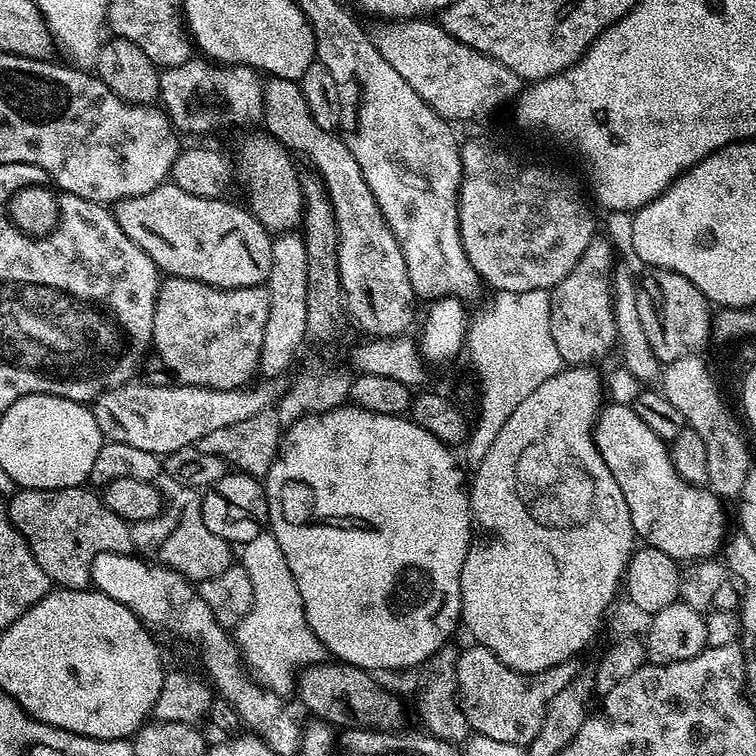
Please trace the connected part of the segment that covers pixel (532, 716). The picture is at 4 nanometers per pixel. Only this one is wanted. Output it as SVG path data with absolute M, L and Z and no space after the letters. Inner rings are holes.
M472 642L456 657L460 709L466 714L469 729L475 735L495 738L497 742L510 742L526 746L542 730L542 718L554 698L576 677L575 663L550 666L541 672L516 672L506 666L486 646Z

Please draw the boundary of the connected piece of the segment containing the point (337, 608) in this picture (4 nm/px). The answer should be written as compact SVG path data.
M341 406L329 412L317 412L315 416L303 416L302 419L287 425L282 436L280 454L274 466L270 466L266 477L268 524L274 538L278 538L278 546L282 546L286 566L290 566L290 574L294 574L294 582L302 594L304 613L310 630L314 630L314 634L331 655L332 652L336 655L333 657L337 661L365 668L373 674L396 672L399 668L416 670L439 648L453 639L456 624L458 628L461 623L460 571L468 547L472 545L474 525L470 496L465 491L466 472L464 476L452 453L453 449L449 445L404 414L374 414L370 410L362 410L355 406Z

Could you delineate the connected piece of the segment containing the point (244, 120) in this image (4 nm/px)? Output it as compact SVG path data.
M193 58L182 62L182 66L170 66L160 72L159 103L172 119L172 127L180 134L189 132L192 136L208 136L211 132L224 132L227 128L259 125L264 118L264 80L261 73L246 64L228 67L207 58Z

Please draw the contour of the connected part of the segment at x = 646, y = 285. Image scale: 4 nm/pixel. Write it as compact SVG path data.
M645 267L643 271L644 273L639 273L636 286L638 322L642 322L642 330L646 330L650 350L654 350L661 365L674 362L678 358L703 353L703 348L712 340L714 312L702 290L698 290L694 282L665 268Z

